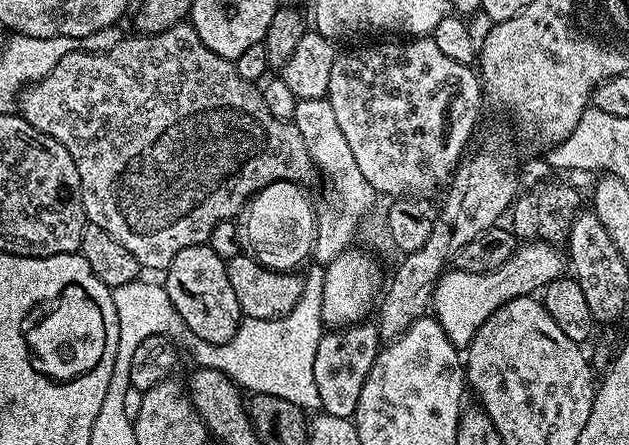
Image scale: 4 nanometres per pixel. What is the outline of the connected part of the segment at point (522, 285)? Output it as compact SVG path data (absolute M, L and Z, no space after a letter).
M528 241L520 244L511 258L490 273L448 268L435 283L435 294L431 297L433 316L456 347L466 347L497 307L518 297L538 294L543 286L553 283L564 273L565 257L556 246L546 245L544 241Z

